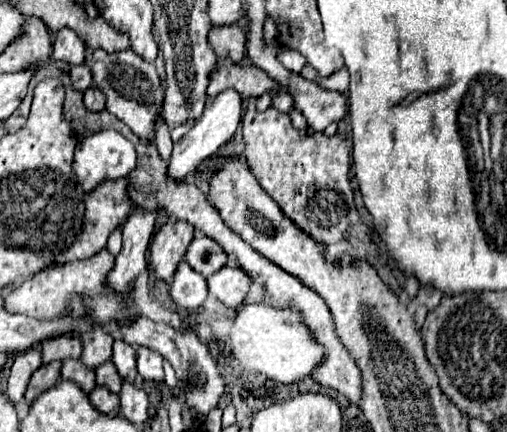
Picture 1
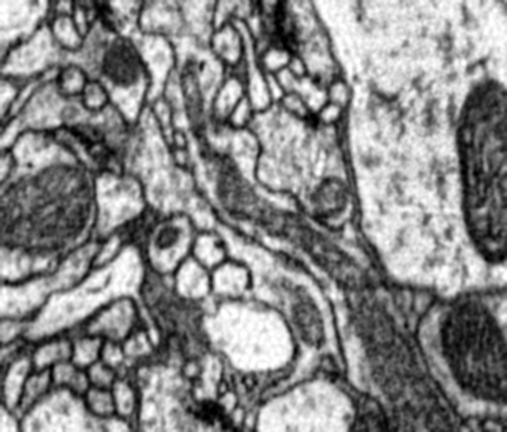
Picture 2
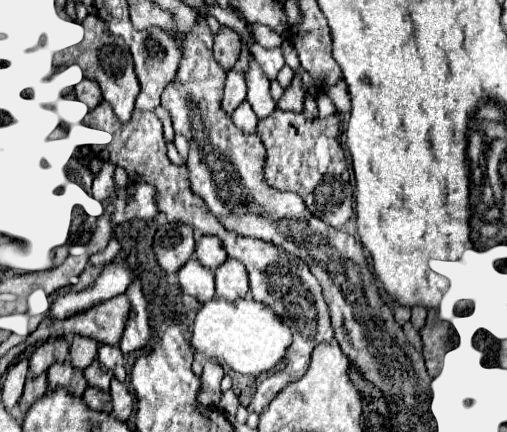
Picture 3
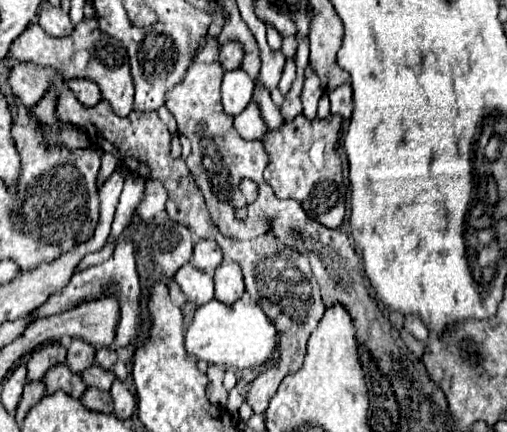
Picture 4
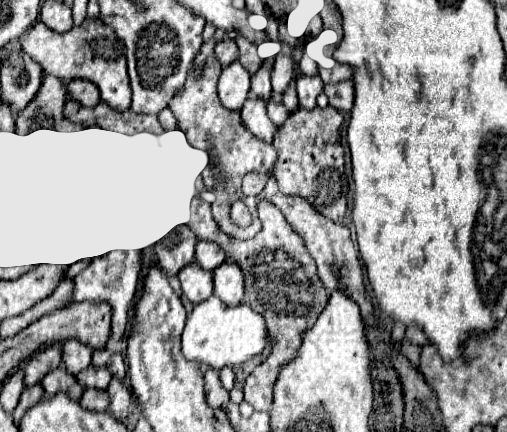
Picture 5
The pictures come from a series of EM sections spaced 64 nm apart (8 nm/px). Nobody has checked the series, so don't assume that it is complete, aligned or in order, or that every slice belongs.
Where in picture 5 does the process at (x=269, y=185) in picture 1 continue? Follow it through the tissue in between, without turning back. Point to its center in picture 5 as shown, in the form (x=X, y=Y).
(x=311, y=162)

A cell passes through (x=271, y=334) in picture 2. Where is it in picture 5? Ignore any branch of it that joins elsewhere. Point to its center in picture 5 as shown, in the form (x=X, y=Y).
(x=221, y=336)

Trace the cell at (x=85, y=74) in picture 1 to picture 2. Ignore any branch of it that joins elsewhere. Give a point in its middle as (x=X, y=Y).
(x=72, y=82)

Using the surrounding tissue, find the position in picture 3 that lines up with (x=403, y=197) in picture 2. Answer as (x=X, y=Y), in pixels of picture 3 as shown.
(x=404, y=196)

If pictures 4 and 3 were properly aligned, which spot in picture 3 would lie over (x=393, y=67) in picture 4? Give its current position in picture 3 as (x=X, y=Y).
(x=390, y=67)

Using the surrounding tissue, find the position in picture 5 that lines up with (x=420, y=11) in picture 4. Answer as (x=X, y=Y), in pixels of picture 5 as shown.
(x=417, y=12)

